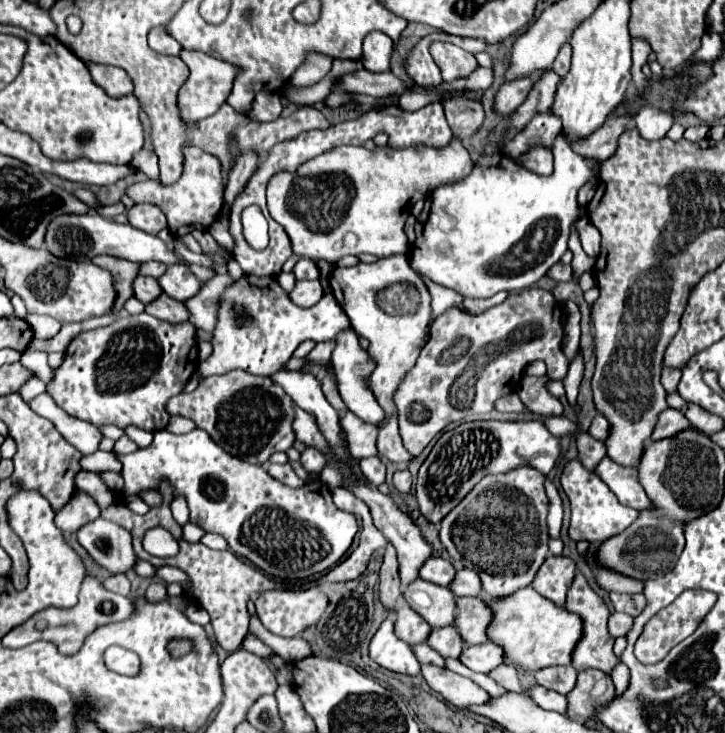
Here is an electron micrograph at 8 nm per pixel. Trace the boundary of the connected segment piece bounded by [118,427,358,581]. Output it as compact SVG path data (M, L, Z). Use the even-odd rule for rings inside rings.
M198 427L186 435L174 435L166 429L160 429L154 433L154 441L150 447L138 449L130 455L118 455L118 459L124 465L122 475L124 475L124 483L126 483L124 485L126 495L140 495L142 491L156 491L156 483L168 481L174 487L174 491L172 491L174 497L184 495L188 509L190 509L192 523L200 525L204 531L222 535L236 555L246 557L258 569L262 569L266 575L280 579L280 581L304 579L314 573L322 573L322 571L330 569L348 551L348 547L352 545L352 539L358 531L356 517L352 513L338 509L332 503L332 495L326 485L312 481L300 489L290 489L284 483L270 477L264 467L236 459L230 453L226 453L224 449L220 449L208 437L208 433L204 433L204 429L198 429ZM318 539L324 539L328 543L328 549L324 555L320 555L316 559L314 553L318 547Z

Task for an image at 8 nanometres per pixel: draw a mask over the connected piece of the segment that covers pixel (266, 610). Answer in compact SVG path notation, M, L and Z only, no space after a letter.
M320 585L308 587L308 589L298 589L298 591L272 589L272 591L258 595L254 599L254 605L256 605L256 613L258 613L260 621L264 623L264 627L270 633L280 635L280 637L300 637L302 631L316 625L316 621L320 619L320 615L324 613L324 609L328 605L328 597L322 593Z

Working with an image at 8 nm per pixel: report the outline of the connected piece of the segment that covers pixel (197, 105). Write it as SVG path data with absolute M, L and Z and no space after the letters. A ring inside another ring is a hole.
M182 51L180 53L180 59L190 69L190 77L186 79L186 83L182 85L180 95L178 95L180 117L186 123L196 123L200 119L206 119L206 117L214 115L216 109L220 109L220 105L230 95L232 85L234 85L234 79L236 79L236 73L240 69L236 69L234 65L228 65L228 61L220 61L220 59L214 59L210 55L196 53L196 51Z

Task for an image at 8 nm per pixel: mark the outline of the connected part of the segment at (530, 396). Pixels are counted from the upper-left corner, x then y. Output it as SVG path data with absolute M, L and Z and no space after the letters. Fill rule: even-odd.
M548 375L544 377L524 377L520 381L520 399L534 415L562 415L560 399L556 399L548 389L546 383L550 381Z

